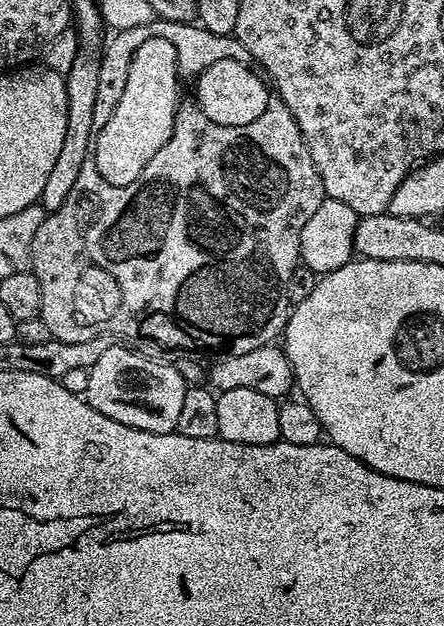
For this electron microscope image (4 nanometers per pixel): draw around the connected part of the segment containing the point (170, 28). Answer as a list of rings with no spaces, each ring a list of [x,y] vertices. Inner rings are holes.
[[[155,17],[150,23],[137,25],[135,28],[125,28],[116,30],[110,38],[103,44],[103,56],[101,57],[101,69],[97,76],[97,105],[93,109],[92,132],[98,133],[107,121],[112,117],[117,103],[121,99],[122,90],[125,89],[126,77],[129,75],[129,65],[133,61],[133,55],[137,49],[141,48],[141,43],[149,38],[161,37],[167,35],[166,41],[171,41],[171,35],[175,39],[183,39],[183,63],[182,74],[187,77],[195,77],[195,67],[203,67],[203,63],[191,63],[191,59],[215,59],[219,61],[219,55],[227,55],[229,58],[235,58],[235,43],[231,43],[234,35],[218,35],[209,33],[205,28],[196,25],[194,22],[178,23]]]

